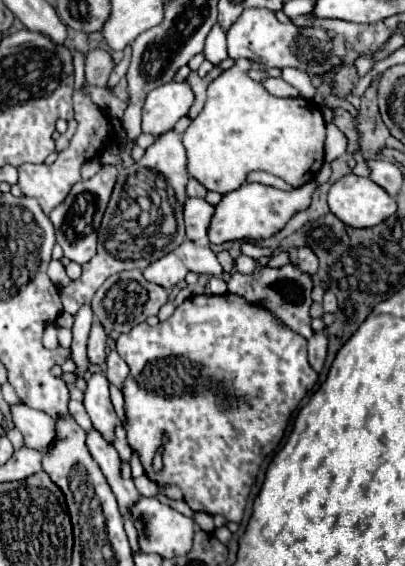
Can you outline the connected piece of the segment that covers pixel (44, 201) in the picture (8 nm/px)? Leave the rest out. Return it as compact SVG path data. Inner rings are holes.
M74 92L74 112L76 112L74 118L78 122L78 130L76 130L74 138L70 140L70 146L66 150L58 152L58 158L54 164L22 164L22 166L18 166L18 174L20 174L18 186L20 186L22 194L36 198L46 214L50 214L60 202L64 202L70 188L80 180L80 166L92 158L92 152L94 152L94 156L98 156L100 150L106 148L108 138L110 138L106 114L86 94Z

